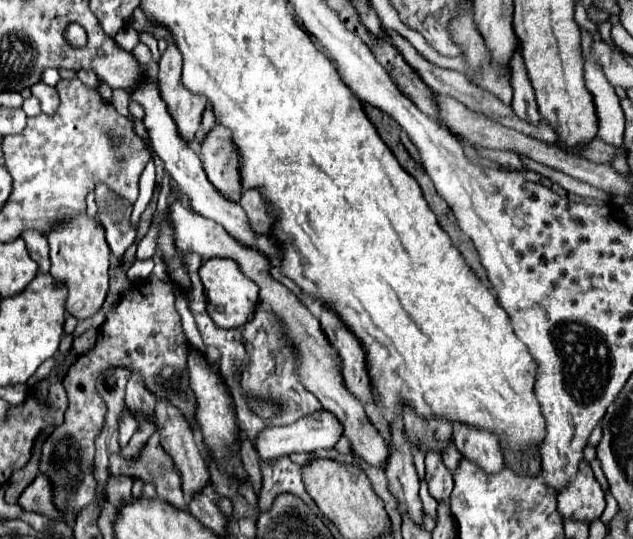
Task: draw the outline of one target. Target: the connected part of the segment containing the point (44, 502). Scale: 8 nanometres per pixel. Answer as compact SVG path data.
M39 474L29 488L21 494L19 504L29 510L29 512L37 512L49 520L57 520L63 522L65 514L61 514L61 510L57 510L57 506L53 506L53 486L49 486L49 478L45 478L43 474Z

